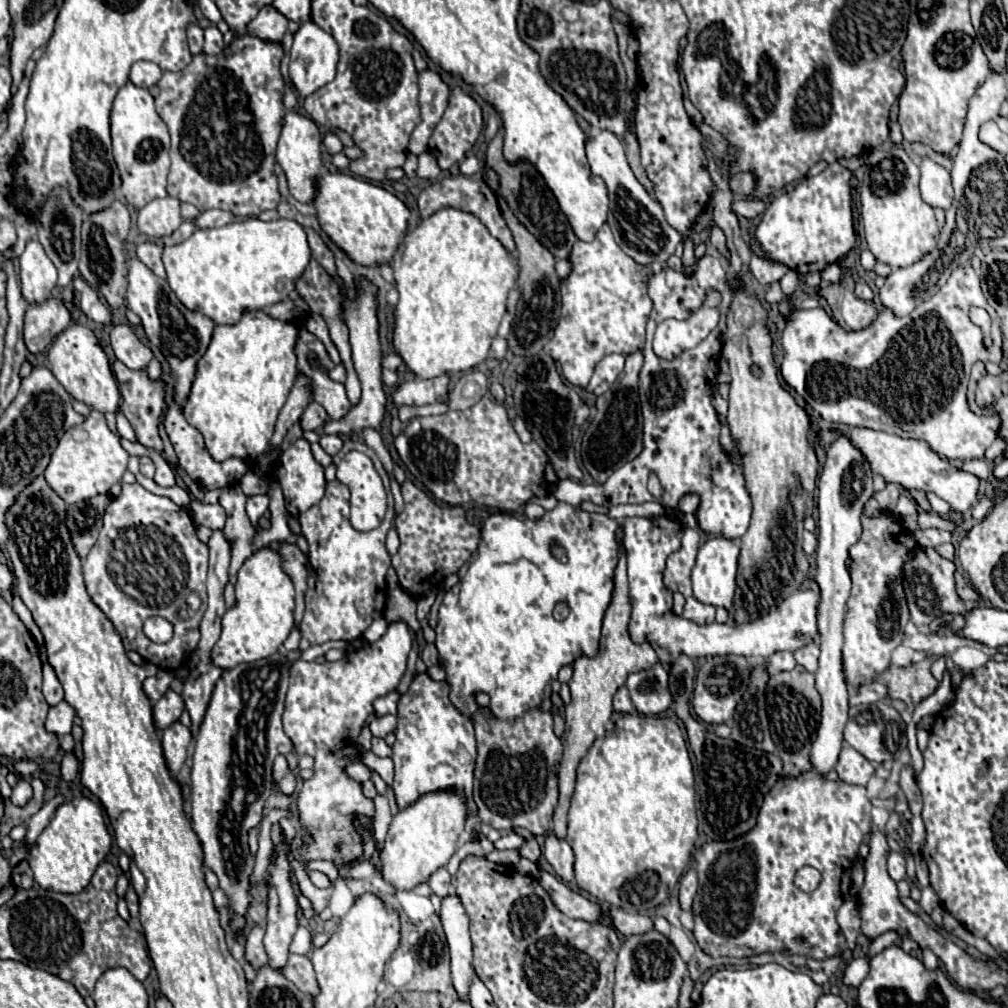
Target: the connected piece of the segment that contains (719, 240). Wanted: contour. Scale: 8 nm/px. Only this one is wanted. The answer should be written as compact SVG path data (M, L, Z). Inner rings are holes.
M717 226L711 228L711 244L729 260L729 250L725 248L725 234Z

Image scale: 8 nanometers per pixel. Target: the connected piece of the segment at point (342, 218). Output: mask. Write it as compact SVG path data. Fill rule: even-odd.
M341 172L319 176L317 198L313 206L317 208L319 224L329 234L329 238L339 248L343 248L357 264L375 268L391 262L411 216L409 208L395 194L373 182L359 180L351 174Z

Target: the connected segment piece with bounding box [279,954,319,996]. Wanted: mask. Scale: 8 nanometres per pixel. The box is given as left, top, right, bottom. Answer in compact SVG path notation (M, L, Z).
M289 954L287 966L283 966L283 970L279 970L289 982L293 982L301 992L305 994L319 994L319 984L313 972L313 964L307 956L299 956L299 954Z

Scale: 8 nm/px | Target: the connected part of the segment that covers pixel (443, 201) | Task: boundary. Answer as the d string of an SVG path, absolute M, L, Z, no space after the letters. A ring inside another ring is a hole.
M451 176L451 178L443 178L439 180L437 184L425 188L419 196L419 212L421 212L421 218L427 218L431 216L433 212L437 212L439 208L443 206L453 206L453 208L459 208L459 210L465 210L465 212L471 212L475 214L487 228L489 232L499 238L503 242L503 246L507 246L509 250L515 250L515 242L513 242L513 236L511 236L511 230L507 228L503 216L501 216L501 210L499 210L499 204L497 204L497 194L487 186L485 180L475 180L475 178L469 178L469 176Z

